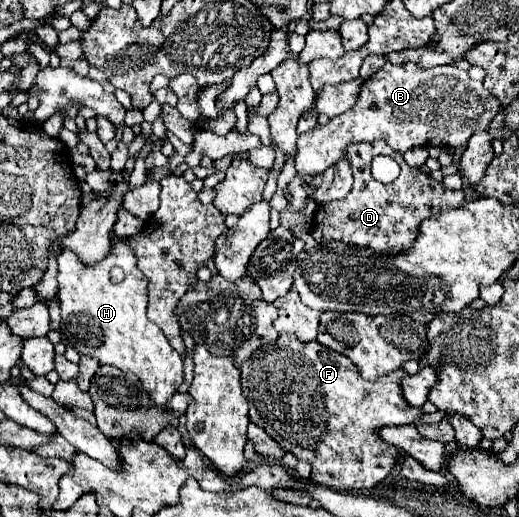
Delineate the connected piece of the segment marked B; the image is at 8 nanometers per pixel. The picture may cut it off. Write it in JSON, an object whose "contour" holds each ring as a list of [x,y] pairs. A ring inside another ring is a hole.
{"contour":[[[386,63],[364,81],[354,109],[332,117],[318,129],[298,135],[296,169],[298,173],[308,175],[322,173],[344,157],[346,145],[360,141],[386,139],[398,153],[412,147],[460,147],[468,143],[472,133],[488,129],[500,107],[498,99],[494,99],[494,95],[490,95],[480,81],[470,79],[466,71],[460,71],[454,65],[420,69],[412,63]]]}

